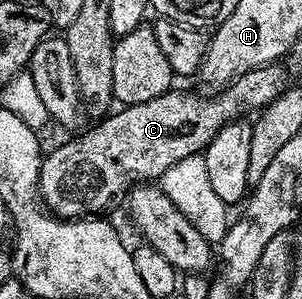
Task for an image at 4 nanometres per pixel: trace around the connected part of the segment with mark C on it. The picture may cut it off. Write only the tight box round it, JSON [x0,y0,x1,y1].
[40,63,286,219]

